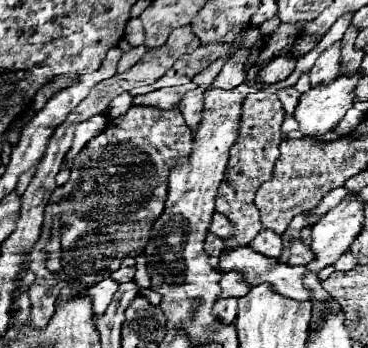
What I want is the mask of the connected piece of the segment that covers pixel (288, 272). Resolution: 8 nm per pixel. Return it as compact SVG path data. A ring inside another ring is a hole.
M237 247L233 251L223 251L219 257L219 271L221 273L229 273L229 271L237 271L243 273L245 279L251 285L259 285L259 283L273 283L273 287L277 291L281 291L281 295L291 295L293 299L313 299L313 301L323 301L325 295L329 295L323 287L321 281L317 279L317 275L313 271L307 271L305 267L291 267L291 265L281 265L275 263L275 259L269 259L265 255L255 253L251 247ZM307 273L307 279L305 279Z

